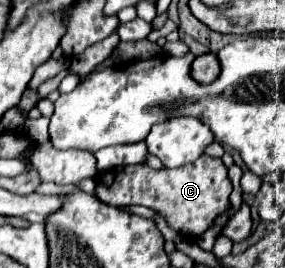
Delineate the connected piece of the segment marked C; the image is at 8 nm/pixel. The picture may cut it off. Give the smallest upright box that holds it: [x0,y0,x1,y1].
[96,155,232,239]

